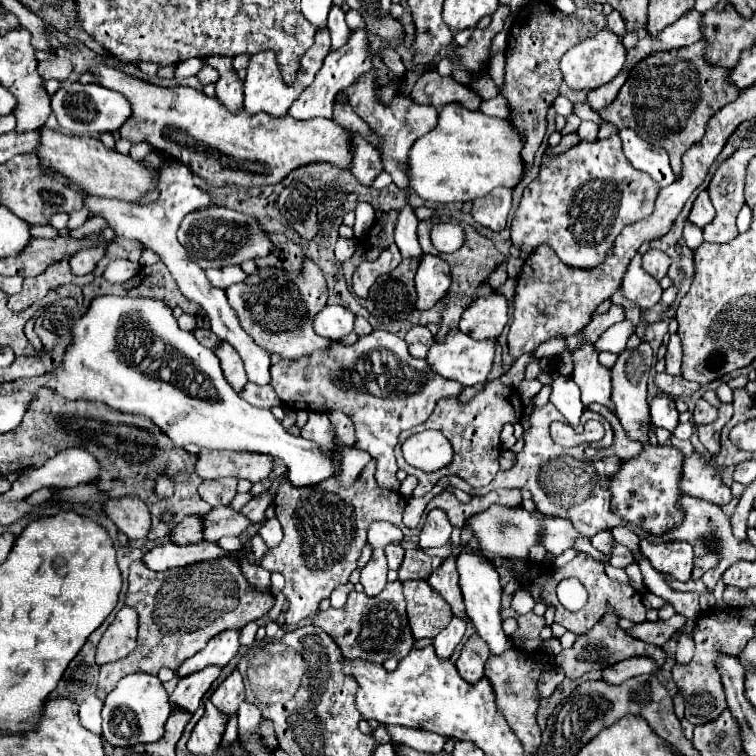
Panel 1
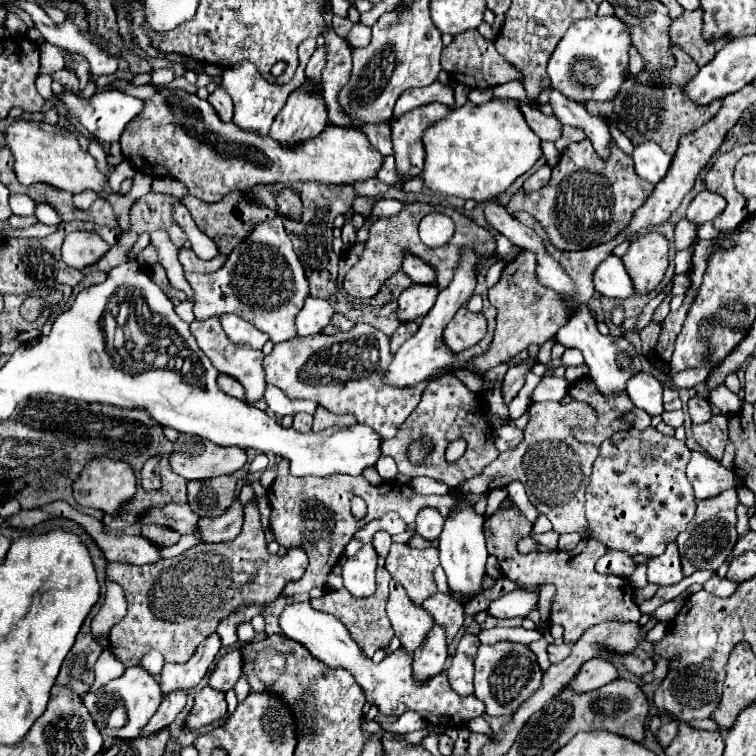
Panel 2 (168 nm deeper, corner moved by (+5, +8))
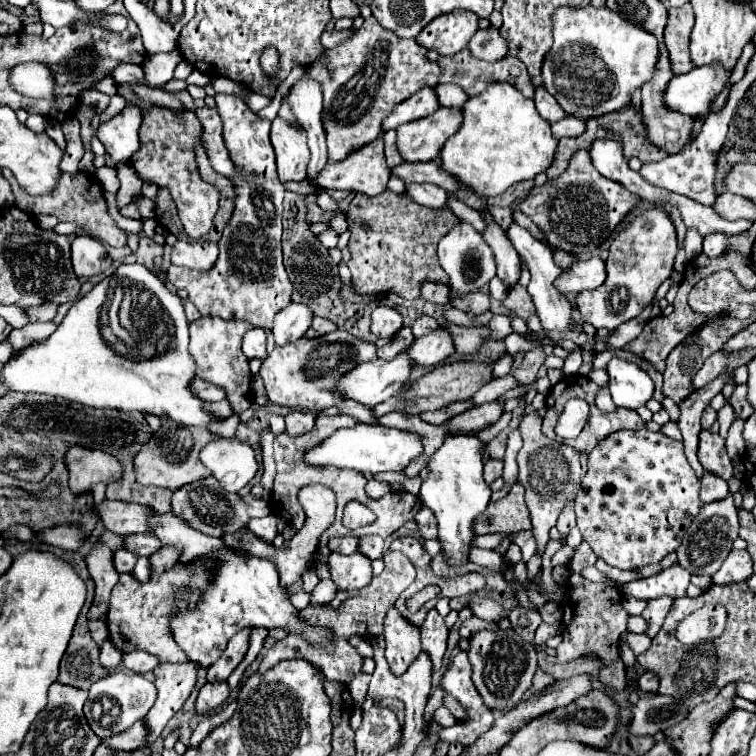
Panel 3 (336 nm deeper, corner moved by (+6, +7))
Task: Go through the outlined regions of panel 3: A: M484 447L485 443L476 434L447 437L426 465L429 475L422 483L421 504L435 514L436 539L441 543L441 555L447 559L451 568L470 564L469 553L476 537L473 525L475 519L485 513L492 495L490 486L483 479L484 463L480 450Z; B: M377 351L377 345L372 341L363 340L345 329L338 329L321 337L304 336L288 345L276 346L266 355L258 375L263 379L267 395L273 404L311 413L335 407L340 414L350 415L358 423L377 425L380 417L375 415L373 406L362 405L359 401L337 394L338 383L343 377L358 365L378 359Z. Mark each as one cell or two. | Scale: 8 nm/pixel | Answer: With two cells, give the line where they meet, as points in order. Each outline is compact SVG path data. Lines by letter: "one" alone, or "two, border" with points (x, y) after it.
A: one
B: one

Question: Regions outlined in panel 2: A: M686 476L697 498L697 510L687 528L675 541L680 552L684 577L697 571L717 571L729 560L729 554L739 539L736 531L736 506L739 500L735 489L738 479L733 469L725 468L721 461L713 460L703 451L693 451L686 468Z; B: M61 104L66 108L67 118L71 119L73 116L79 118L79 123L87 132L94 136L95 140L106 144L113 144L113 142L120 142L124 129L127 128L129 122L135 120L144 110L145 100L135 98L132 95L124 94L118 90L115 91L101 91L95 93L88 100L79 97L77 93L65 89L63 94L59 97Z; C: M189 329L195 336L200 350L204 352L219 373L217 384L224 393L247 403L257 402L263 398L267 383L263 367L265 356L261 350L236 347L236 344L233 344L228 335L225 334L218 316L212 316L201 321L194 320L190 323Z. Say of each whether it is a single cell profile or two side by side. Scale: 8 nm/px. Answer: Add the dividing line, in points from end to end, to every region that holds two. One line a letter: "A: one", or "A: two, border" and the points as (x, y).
A: two, border (734, 488), (729, 487), (717, 495), (697, 501)
B: one
C: two, border (219, 374), (225, 373), (233, 377), (242, 386), (244, 399)

